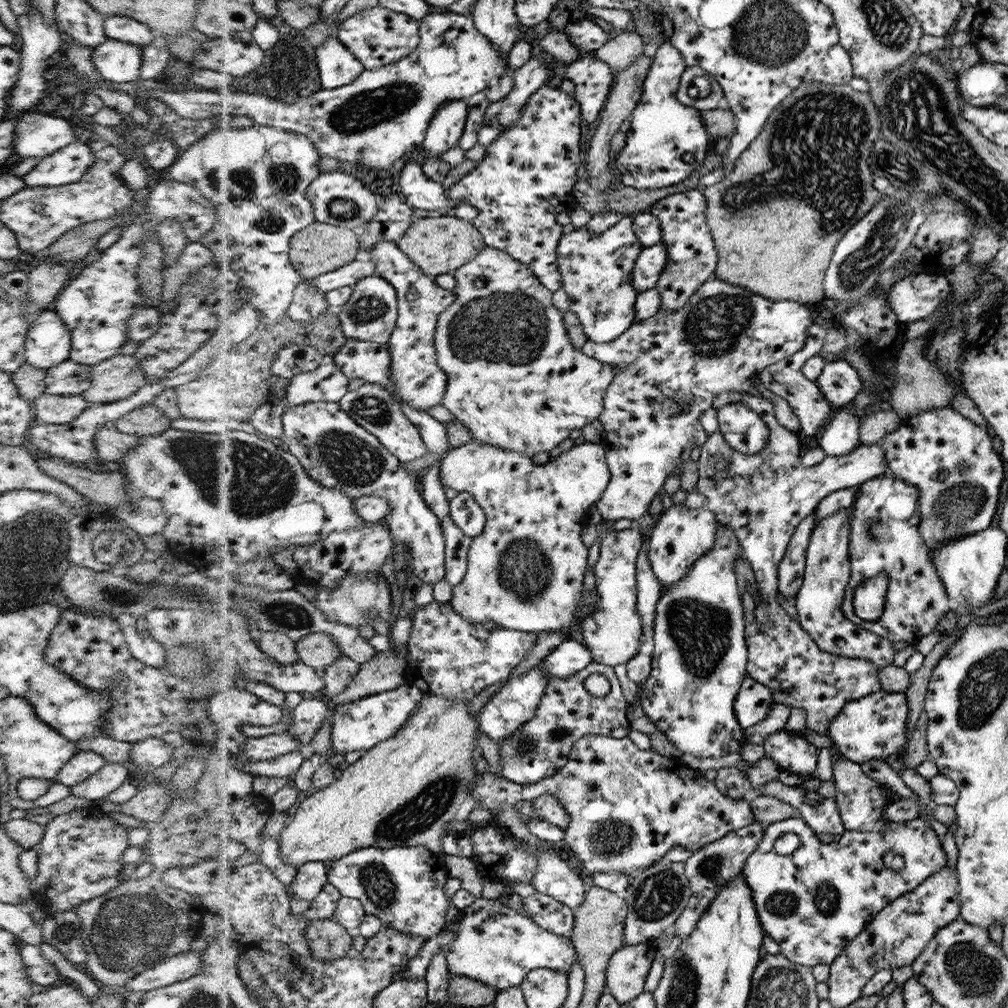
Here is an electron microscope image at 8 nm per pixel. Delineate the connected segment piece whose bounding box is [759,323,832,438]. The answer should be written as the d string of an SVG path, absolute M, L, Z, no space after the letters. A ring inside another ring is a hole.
M816 323L812 324L804 348L795 352L792 356L788 356L767 366L763 371L759 372L759 378L762 384L770 392L784 398L790 405L790 408L793 408L794 414L799 418L801 424L799 433L812 438L831 420L832 406L819 385L815 381L808 380L808 377L803 375L802 368L808 359L822 353L823 343L826 342L826 338L826 331L820 325Z

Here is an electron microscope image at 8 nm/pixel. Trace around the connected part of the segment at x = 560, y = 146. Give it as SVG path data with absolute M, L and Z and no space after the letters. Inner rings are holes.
M556 83L542 85L527 100L520 120L503 132L496 143L486 148L485 157L479 161L477 167L448 190L454 200L465 200L479 210L478 216L471 223L483 233L486 246L503 250L522 261L551 292L563 287L563 273L558 263L559 240L563 236L557 216L560 212L568 213L577 206L575 200L568 198L576 182L576 170L582 166L582 118L578 103L579 101L570 98Z

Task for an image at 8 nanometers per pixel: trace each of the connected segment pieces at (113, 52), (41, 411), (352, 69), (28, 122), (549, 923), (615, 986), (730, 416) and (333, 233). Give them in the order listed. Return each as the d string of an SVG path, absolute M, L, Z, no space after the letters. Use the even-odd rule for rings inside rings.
M106 36L106 41L94 48L92 62L104 81L137 82L142 68L142 48Z
M42 393L32 401L34 422L44 424L66 424L72 422L86 408L89 402L82 394L62 396Z
M332 37L317 48L317 60L322 78L321 88L326 90L353 84L366 71L366 66L356 53L338 37Z
M28 112L15 124L14 151L22 158L41 160L77 141L77 138L78 134L64 118Z
M536 893L522 897L528 917L551 933L570 936L575 928L575 913L551 896Z
M646 942L623 945L611 956L606 990L616 998L618 1004L631 1003L643 993L655 952L654 944Z
M743 402L730 403L717 410L719 431L731 447L744 454L765 448L770 431L764 419Z
M318 220L312 226L299 232L293 239L292 246L291 259L306 279L315 279L334 272L363 257L360 238L353 229L323 223Z

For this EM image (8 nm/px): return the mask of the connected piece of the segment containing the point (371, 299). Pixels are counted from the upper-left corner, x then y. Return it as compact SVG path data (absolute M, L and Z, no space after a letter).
M374 274L355 286L354 296L340 309L340 315L349 339L389 344L399 324L399 293L387 277Z

